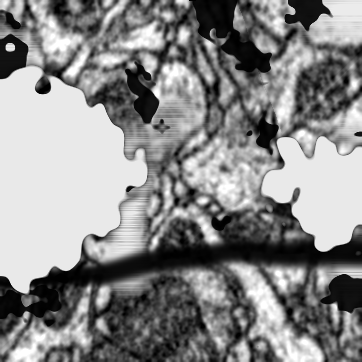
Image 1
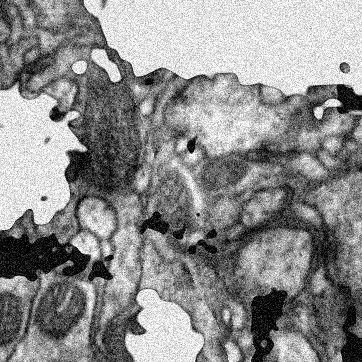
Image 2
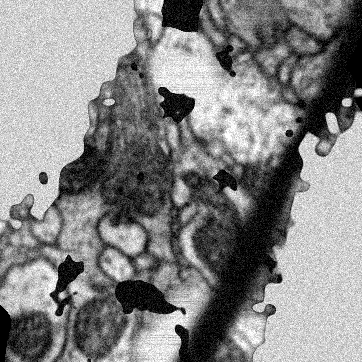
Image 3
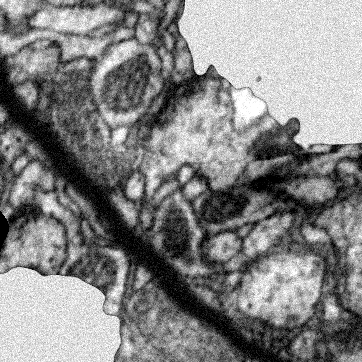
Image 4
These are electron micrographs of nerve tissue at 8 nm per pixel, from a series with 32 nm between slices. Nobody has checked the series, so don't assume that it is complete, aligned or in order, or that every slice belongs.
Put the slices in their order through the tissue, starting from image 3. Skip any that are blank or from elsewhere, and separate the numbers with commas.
3, 1, 2, 4

